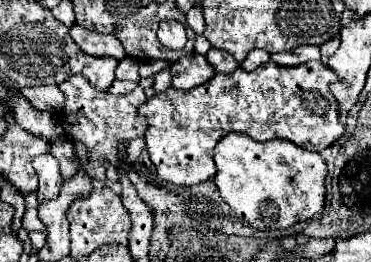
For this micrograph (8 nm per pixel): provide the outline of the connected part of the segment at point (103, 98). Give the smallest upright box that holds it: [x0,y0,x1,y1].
[57,75,147,179]

